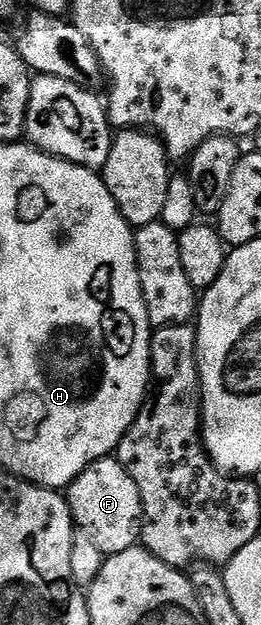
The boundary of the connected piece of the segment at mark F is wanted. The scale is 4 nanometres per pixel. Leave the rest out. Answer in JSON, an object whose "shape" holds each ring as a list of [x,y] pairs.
{"shape":[[[117,457],[102,458],[89,466],[68,487],[68,501],[75,527],[92,540],[104,556],[119,554],[139,545],[143,523],[140,488],[136,488],[136,480],[128,476]]]}

